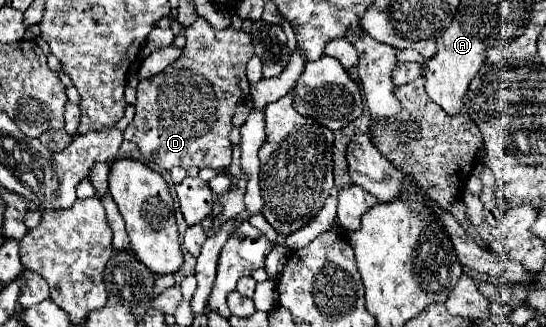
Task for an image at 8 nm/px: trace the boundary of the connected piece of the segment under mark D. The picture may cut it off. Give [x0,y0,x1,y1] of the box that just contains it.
[123,17,255,171]

